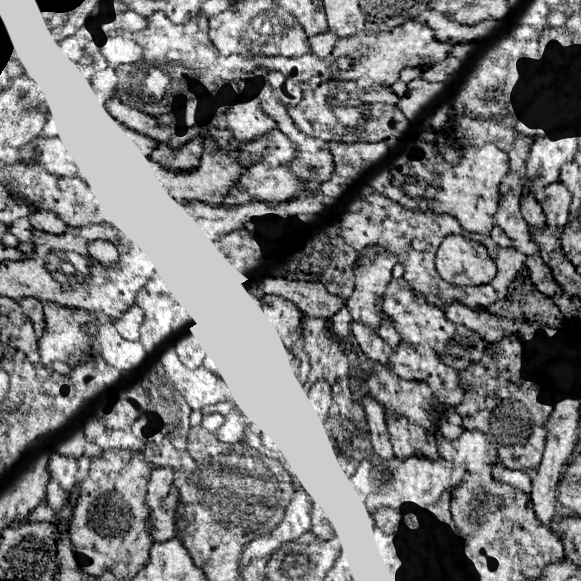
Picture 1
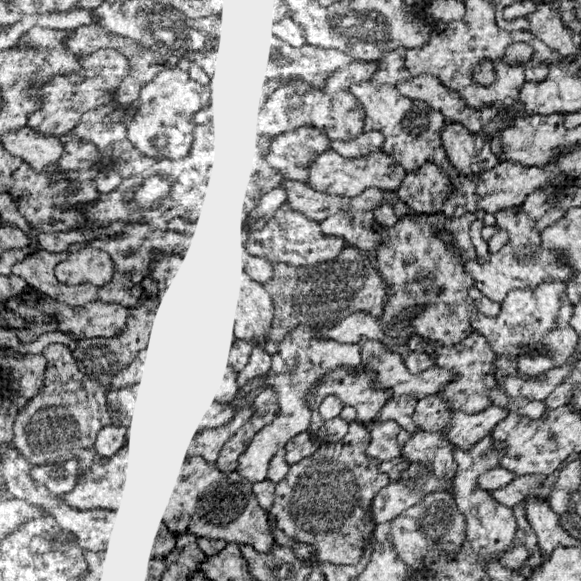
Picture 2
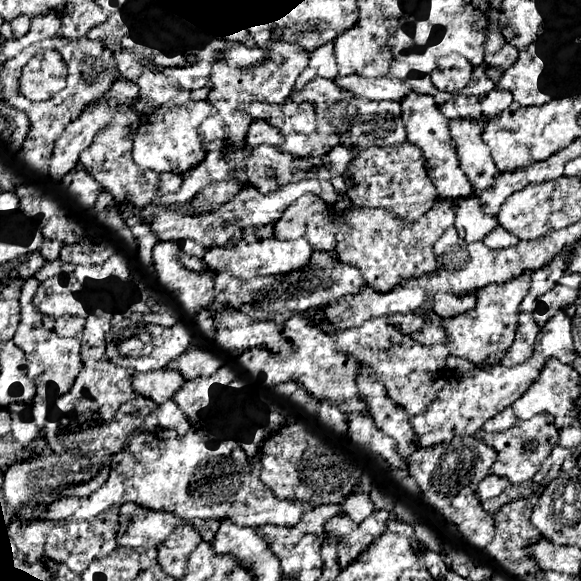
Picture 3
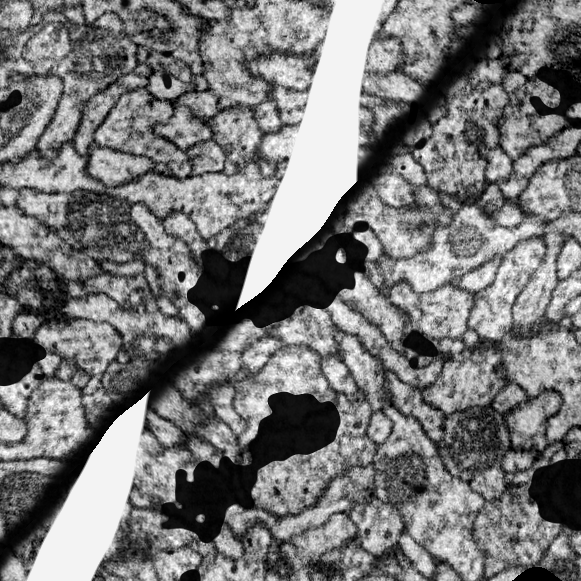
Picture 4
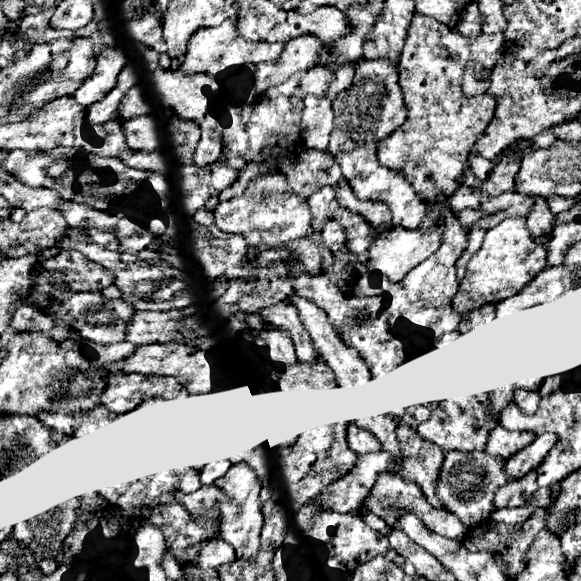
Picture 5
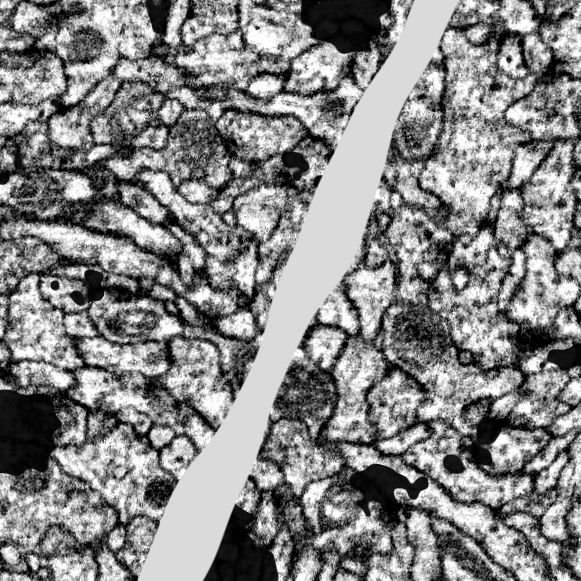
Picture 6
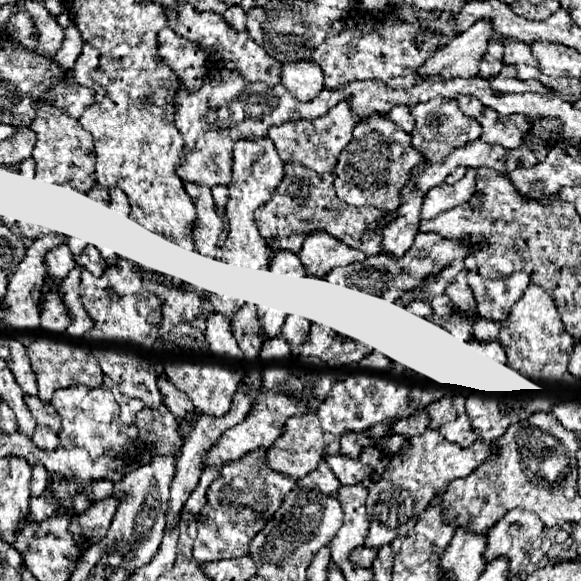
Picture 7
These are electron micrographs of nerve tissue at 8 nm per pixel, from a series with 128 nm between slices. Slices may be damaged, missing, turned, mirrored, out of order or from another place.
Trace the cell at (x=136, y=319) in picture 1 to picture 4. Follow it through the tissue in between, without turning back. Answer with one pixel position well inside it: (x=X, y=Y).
(x=478, y=280)

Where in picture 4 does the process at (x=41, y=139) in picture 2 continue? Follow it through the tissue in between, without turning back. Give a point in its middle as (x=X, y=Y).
(x=114, y=168)

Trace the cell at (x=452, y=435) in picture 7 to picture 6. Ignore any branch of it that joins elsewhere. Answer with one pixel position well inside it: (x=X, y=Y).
(x=101, y=423)

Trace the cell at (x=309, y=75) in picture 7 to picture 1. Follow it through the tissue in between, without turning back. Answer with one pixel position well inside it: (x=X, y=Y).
(x=353, y=161)

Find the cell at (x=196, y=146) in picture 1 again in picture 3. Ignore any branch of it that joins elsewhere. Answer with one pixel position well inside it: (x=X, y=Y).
(x=424, y=125)

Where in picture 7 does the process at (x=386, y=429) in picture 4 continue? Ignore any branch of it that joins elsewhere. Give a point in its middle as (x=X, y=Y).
(x=209, y=377)

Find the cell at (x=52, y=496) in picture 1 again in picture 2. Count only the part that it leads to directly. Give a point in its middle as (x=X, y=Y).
(x=537, y=486)

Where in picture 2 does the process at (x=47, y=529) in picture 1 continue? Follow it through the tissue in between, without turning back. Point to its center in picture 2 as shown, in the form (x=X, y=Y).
(x=515, y=560)

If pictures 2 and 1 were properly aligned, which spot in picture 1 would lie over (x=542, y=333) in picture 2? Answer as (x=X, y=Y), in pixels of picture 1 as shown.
(x=77, y=345)

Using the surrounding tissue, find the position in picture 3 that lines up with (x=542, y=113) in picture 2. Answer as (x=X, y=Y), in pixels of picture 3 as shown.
(x=515, y=113)

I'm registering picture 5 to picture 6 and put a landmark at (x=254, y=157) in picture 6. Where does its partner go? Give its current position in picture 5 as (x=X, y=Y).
(x=240, y=158)

